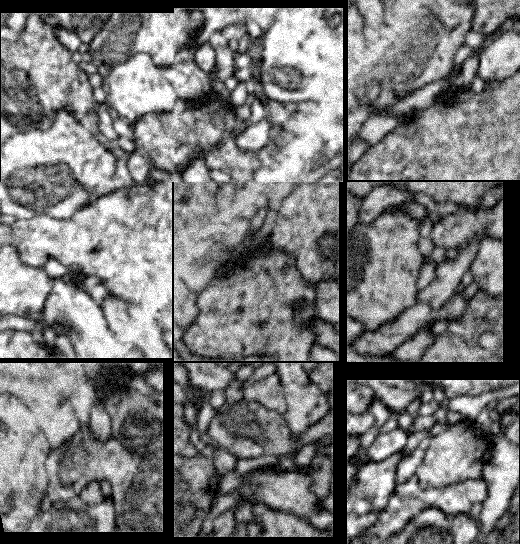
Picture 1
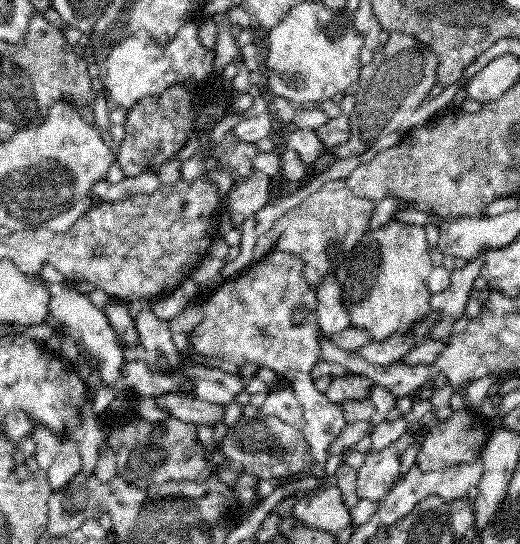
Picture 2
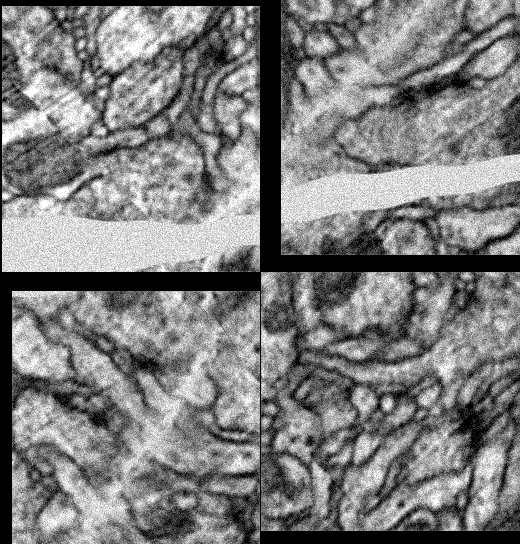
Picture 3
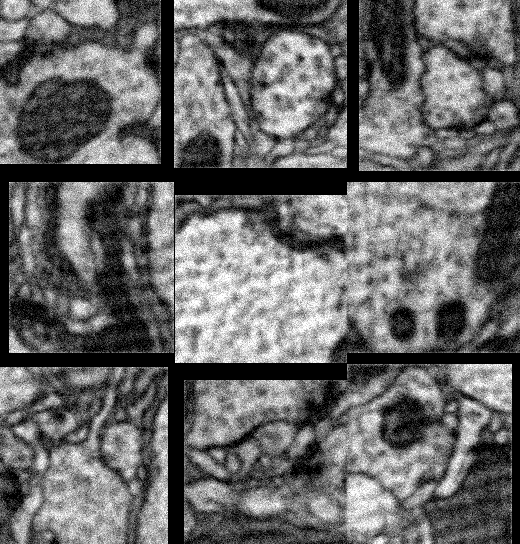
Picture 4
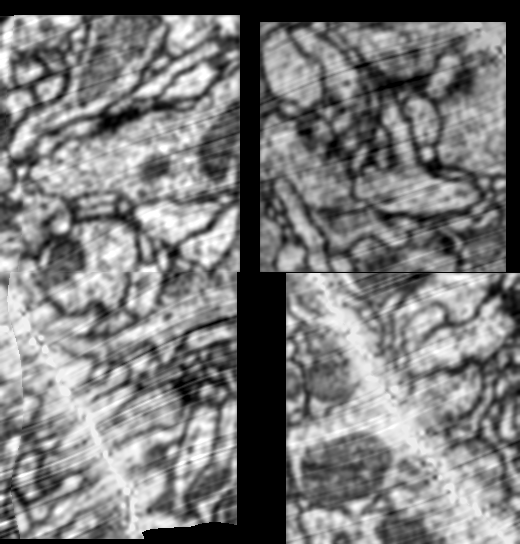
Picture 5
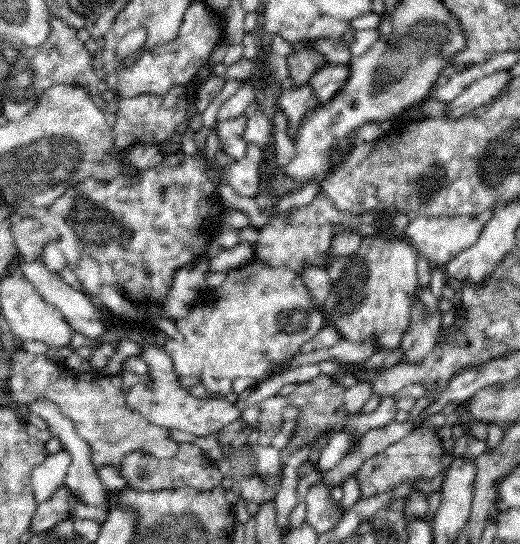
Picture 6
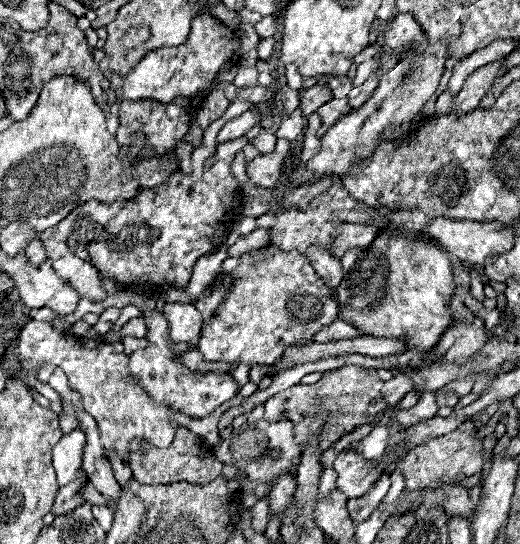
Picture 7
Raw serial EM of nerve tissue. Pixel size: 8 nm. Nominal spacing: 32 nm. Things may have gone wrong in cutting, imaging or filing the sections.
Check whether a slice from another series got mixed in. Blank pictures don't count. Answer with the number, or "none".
4

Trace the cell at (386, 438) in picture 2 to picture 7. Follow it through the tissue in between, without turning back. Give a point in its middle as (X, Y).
(372, 448)

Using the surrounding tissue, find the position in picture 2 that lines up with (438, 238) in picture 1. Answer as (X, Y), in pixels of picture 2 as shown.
(445, 247)

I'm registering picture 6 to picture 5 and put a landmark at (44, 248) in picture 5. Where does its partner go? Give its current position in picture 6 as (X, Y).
(335, 263)

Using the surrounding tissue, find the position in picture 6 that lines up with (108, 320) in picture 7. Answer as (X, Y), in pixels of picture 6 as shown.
(105, 355)

